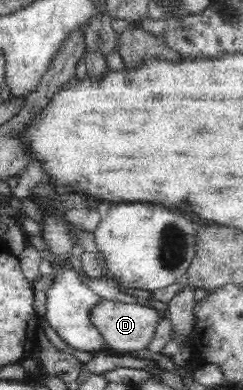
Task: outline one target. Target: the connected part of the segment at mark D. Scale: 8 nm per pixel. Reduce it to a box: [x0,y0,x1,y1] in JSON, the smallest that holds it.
[90,299,158,354]

